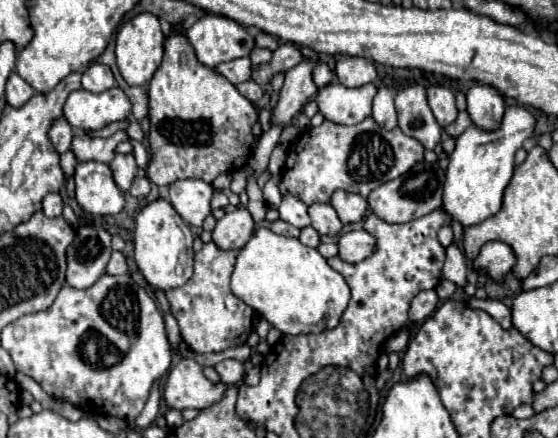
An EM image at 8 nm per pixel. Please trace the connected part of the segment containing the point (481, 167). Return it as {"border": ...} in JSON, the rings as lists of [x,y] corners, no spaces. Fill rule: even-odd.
{"border":[[[510,105],[506,107],[502,125],[496,131],[484,131],[476,125],[470,125],[456,139],[456,149],[450,155],[444,183],[444,209],[452,219],[460,221],[462,225],[476,225],[500,211],[504,189],[514,171],[514,153],[528,137],[532,137],[534,125],[536,119],[528,109]]]}

